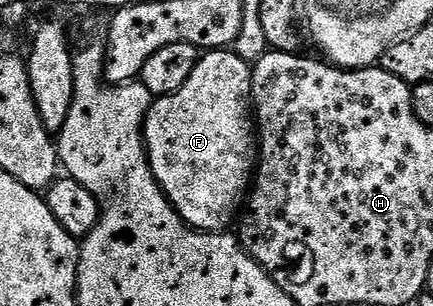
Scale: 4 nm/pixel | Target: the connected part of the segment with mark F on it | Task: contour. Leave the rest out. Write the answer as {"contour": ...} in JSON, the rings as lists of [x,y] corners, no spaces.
{"contour":[[[233,50],[206,51],[199,58],[192,77],[176,93],[155,98],[146,115],[144,138],[150,168],[162,192],[178,211],[186,226],[196,231],[222,233],[234,218],[239,218],[260,154],[260,140],[256,134],[256,119],[252,114],[252,67]]]}

